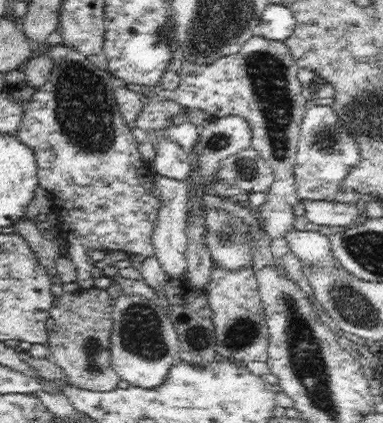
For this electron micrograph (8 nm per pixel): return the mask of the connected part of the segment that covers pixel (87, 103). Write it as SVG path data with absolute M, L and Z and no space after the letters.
M65 44L54 45L54 47L48 49L44 55L47 55L47 57L52 59L53 63L55 63L54 74L35 91L33 98L26 103L26 109L24 109L24 115L22 115L22 121L20 121L20 127L16 136L26 147L29 147L33 151L34 157L37 159L37 178L39 179L39 186L50 192L54 203L52 212L57 215L60 221L55 228L55 234L56 237L62 239L66 244L66 253L74 263L74 266L76 266L76 283L80 285L81 289L90 289L95 287L95 278L92 277L91 274L95 263L87 255L89 250L100 250L104 253L122 251L129 256L142 255L145 259L155 255L152 233L162 204L161 200L152 192L152 187L155 187L152 183L153 172L150 170L148 163L142 160L137 146L138 142L136 142L131 132L131 127L122 117L118 100L116 100L116 96L114 95L114 88L112 88L113 75L106 69L99 68L92 64L92 62L88 60L88 57L79 53L76 48L68 47Z

